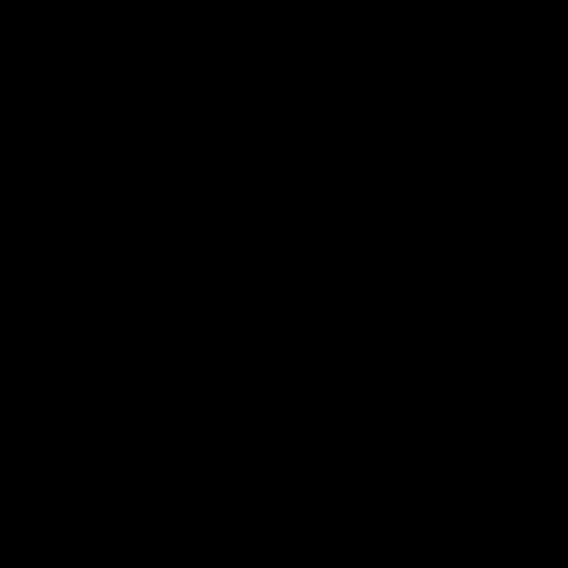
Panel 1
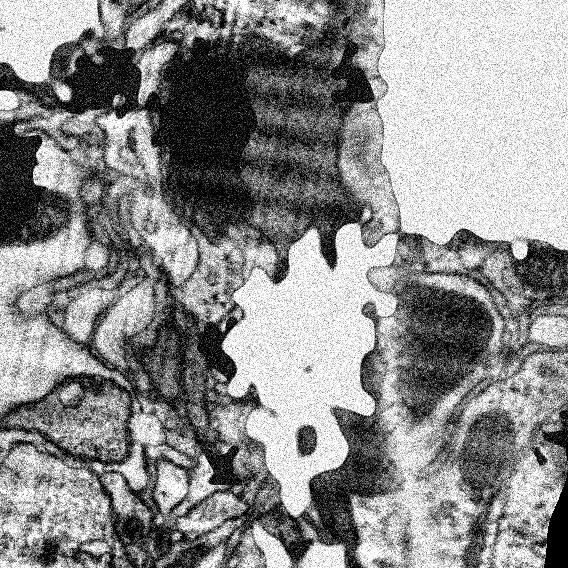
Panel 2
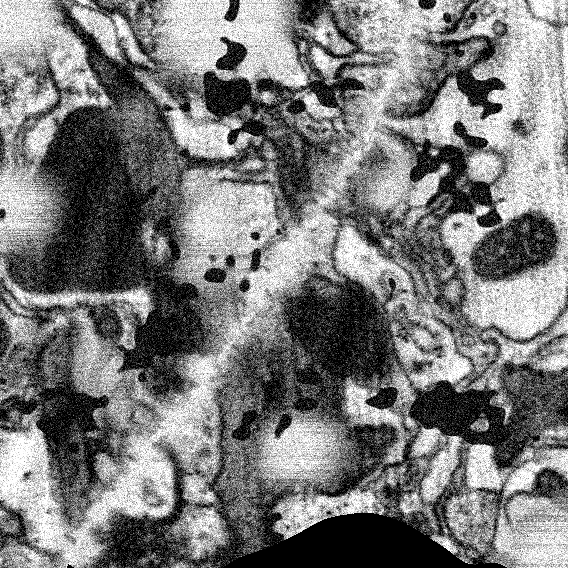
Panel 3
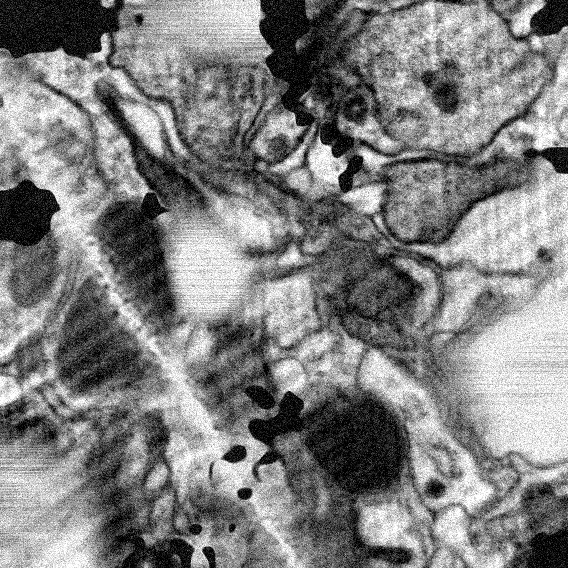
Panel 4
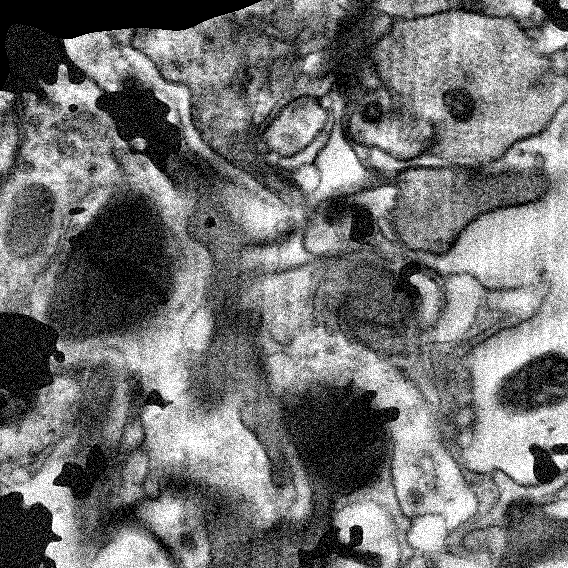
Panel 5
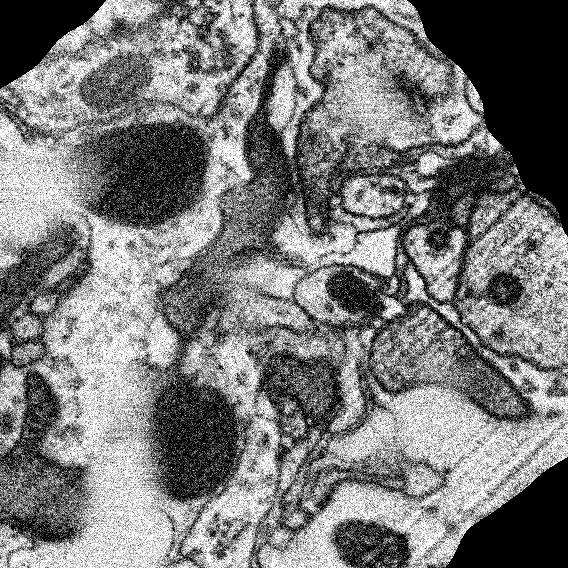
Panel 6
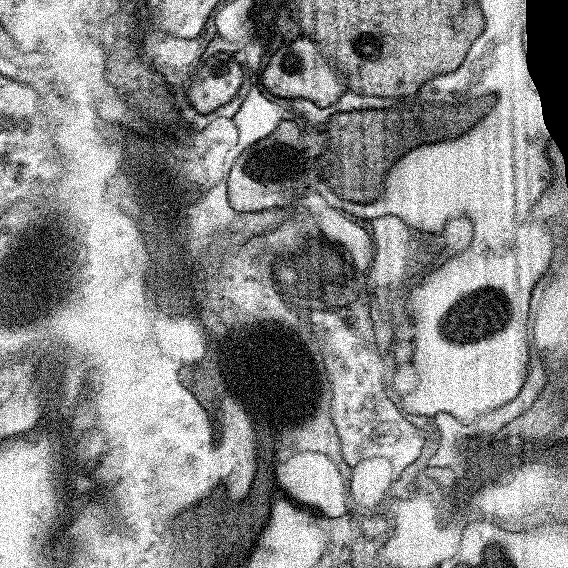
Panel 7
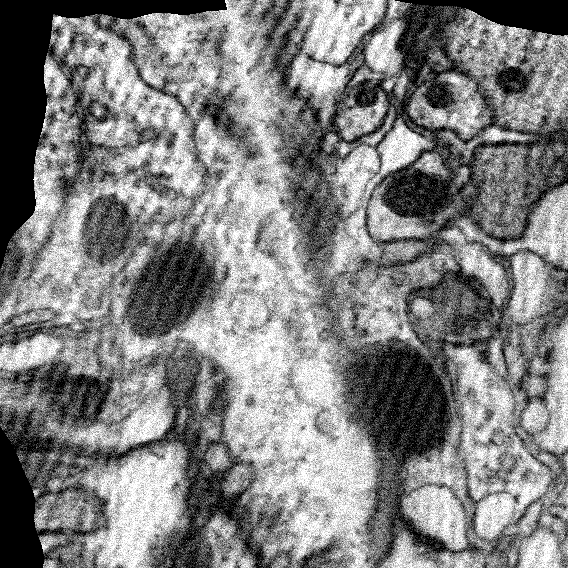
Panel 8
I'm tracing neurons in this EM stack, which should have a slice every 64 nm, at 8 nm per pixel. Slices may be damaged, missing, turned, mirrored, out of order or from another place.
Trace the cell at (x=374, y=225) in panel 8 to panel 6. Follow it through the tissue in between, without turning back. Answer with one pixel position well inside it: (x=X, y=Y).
(x=345, y=297)

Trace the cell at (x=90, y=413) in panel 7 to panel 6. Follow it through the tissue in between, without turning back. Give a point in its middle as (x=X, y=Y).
(x=43, y=305)

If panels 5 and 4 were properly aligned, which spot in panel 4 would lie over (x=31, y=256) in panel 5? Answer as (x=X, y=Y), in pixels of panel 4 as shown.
(x=40, y=301)

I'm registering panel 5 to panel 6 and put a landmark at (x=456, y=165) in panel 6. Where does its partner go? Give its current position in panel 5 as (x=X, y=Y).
(x=337, y=46)

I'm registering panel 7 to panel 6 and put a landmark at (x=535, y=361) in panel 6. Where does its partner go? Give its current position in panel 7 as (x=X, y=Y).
(x=444, y=73)

